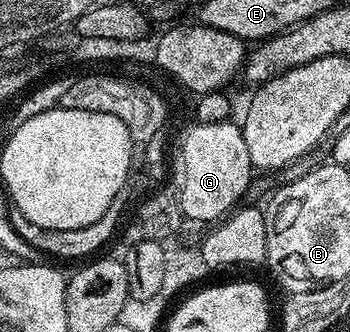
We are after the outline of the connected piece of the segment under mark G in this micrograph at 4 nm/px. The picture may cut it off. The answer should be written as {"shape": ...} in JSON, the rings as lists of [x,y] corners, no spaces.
{"shape":[[[225,119],[192,123],[180,141],[178,153],[186,166],[182,211],[189,222],[219,222],[243,202],[240,200],[252,185],[254,170],[250,163],[250,151],[246,151],[243,128],[237,122],[235,125],[232,119]]]}

